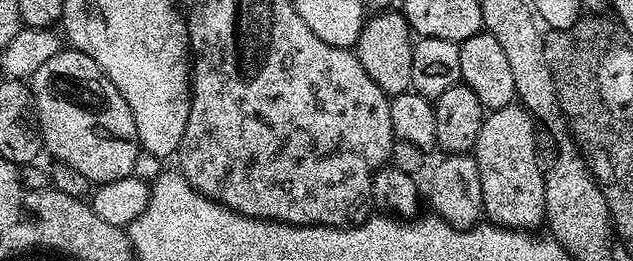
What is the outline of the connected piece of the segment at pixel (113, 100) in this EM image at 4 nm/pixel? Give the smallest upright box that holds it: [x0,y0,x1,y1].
[29,50,141,186]

